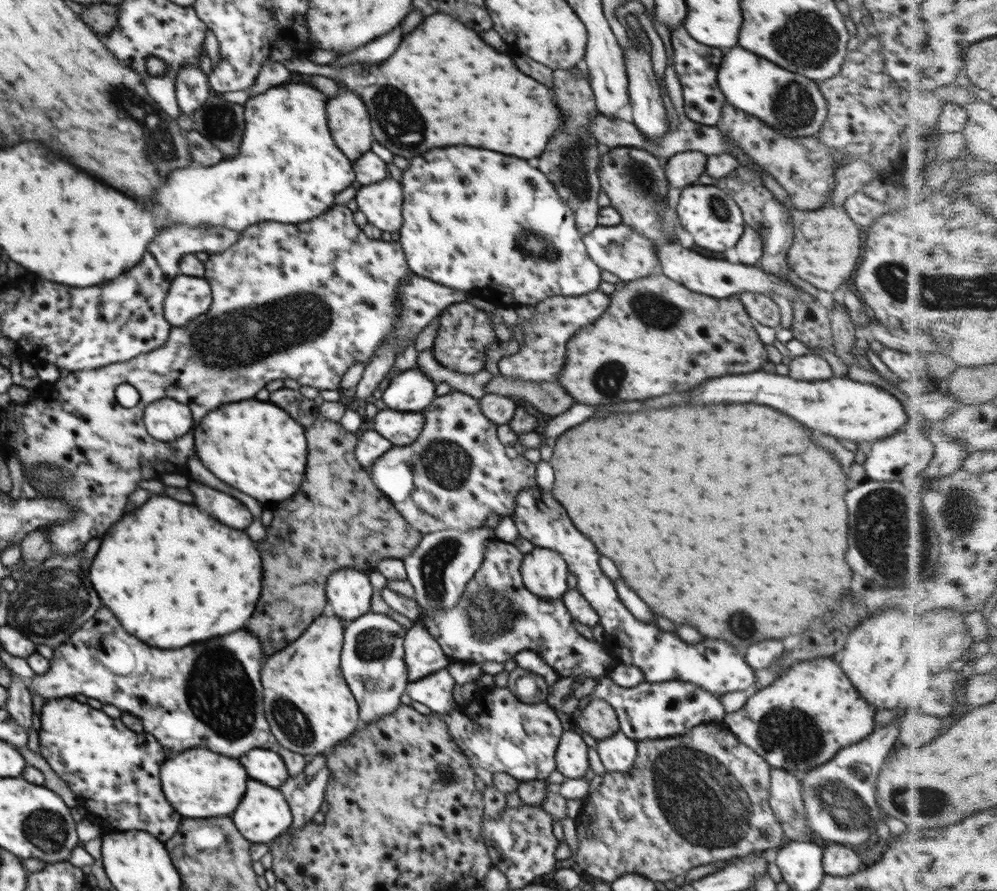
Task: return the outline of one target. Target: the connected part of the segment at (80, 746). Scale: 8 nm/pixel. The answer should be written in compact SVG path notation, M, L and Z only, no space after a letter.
M73 697L53 698L44 703L40 715L40 754L52 766L52 770L76 795L77 806L91 812L90 820L101 829L102 834L114 834L127 830L143 830L160 842L172 838L183 819L165 797L162 790L160 767L169 757L152 734L138 734L126 727L120 719L112 719L102 709L94 709Z

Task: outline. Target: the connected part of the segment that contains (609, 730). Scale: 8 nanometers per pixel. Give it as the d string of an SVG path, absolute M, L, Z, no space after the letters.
M595 694L590 697L588 705L574 715L575 728L580 728L581 733L590 734L597 741L614 736L619 731L619 721L613 706Z

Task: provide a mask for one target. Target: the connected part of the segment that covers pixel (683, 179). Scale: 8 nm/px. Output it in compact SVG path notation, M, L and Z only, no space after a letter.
M686 151L668 158L664 165L671 186L683 189L704 181L707 157L698 151Z

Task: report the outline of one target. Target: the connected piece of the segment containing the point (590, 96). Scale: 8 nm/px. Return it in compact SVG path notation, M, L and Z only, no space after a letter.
M584 62L574 66L582 70L582 76L576 77L572 68L554 69L552 91L558 107L564 117L564 128L548 140L544 154L538 158L538 170L556 186L556 192L564 202L571 206L575 216L578 232L583 235L594 230L598 224L598 213L601 207L596 199L602 191L598 176L598 167L601 155L609 151L609 147L601 145L599 140L589 131L592 118L599 114L594 104L594 94L591 87L591 78Z

